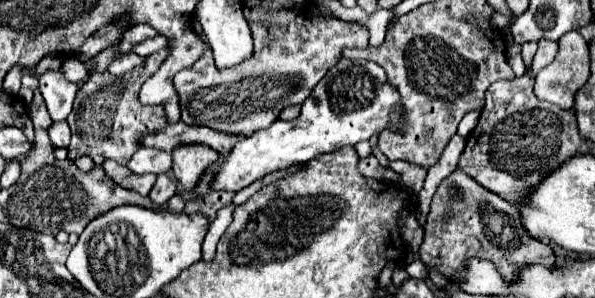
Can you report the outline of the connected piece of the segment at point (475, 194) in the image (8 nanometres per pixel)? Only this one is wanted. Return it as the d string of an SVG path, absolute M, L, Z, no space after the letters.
M460 168L448 176L436 190L430 214L424 226L424 242L418 250L420 260L426 266L438 268L450 282L456 282L462 274L462 266L470 256L478 256L496 264L506 280L512 280L520 268L528 264L554 266L556 258L548 244L542 244L526 234L520 224L520 212L504 198L480 188L476 180L466 176Z

